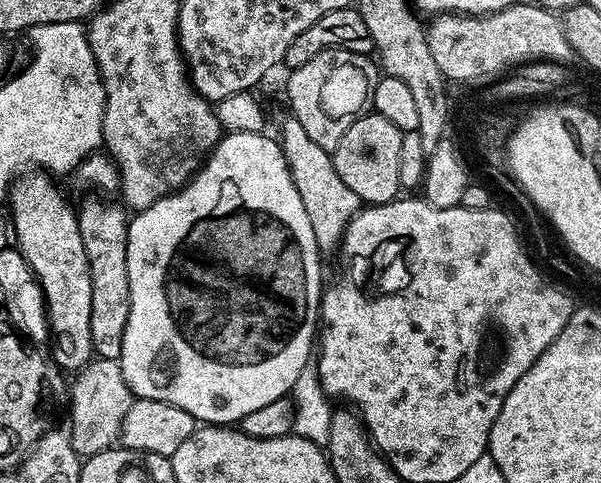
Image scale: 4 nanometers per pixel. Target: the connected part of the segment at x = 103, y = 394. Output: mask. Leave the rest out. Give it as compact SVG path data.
M90 361L75 375L72 382L72 443L74 452L81 459L89 458L91 454L97 454L109 449L119 439L122 420L134 400L132 389L121 377L116 382L96 382L95 361Z

